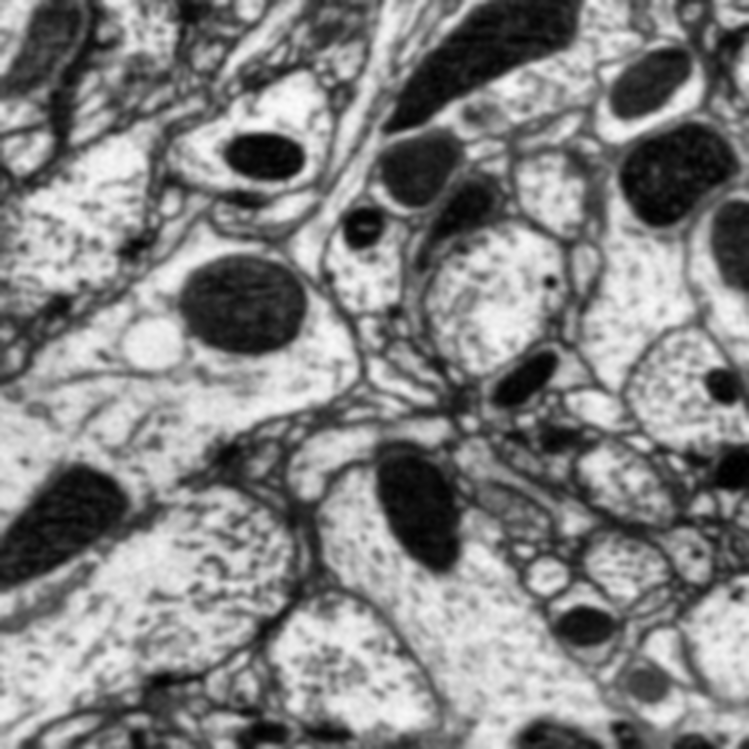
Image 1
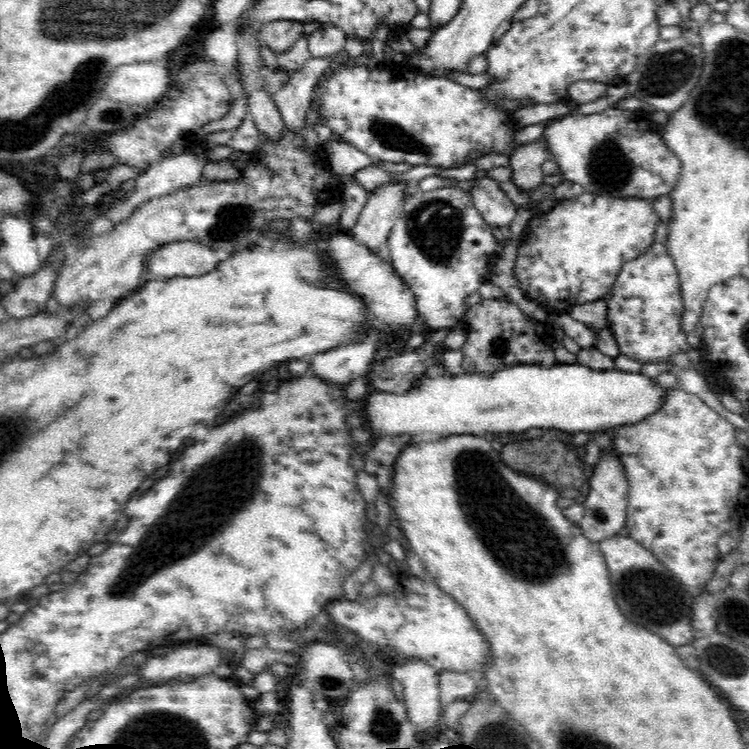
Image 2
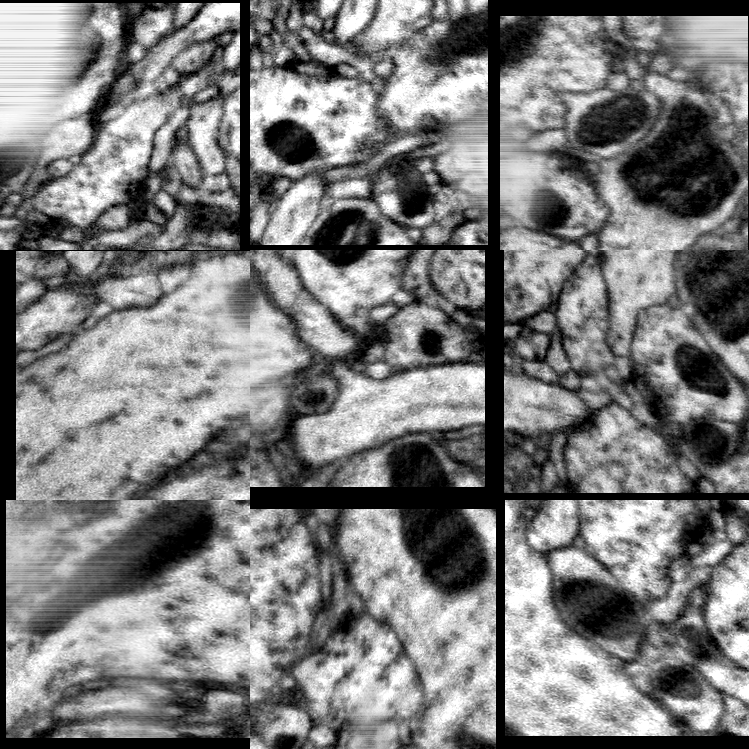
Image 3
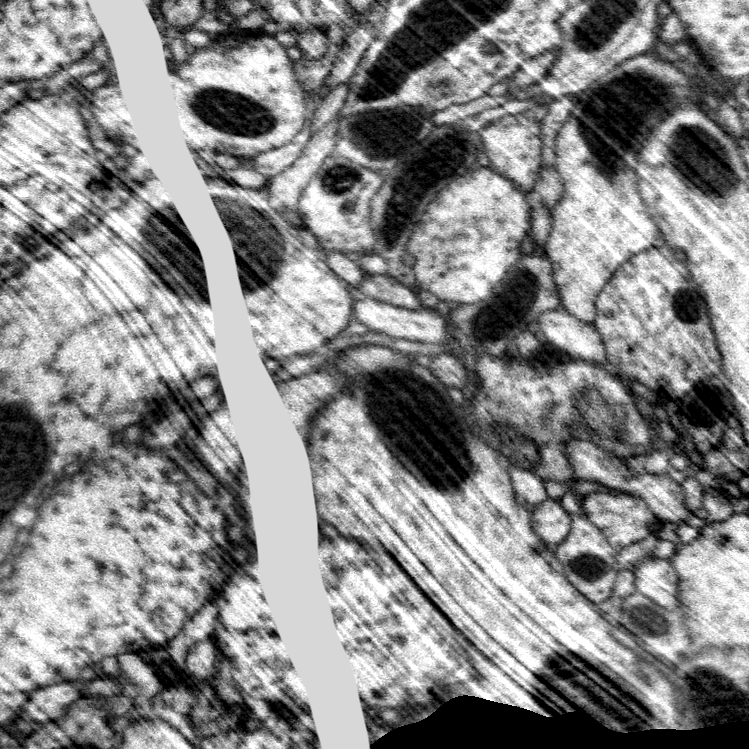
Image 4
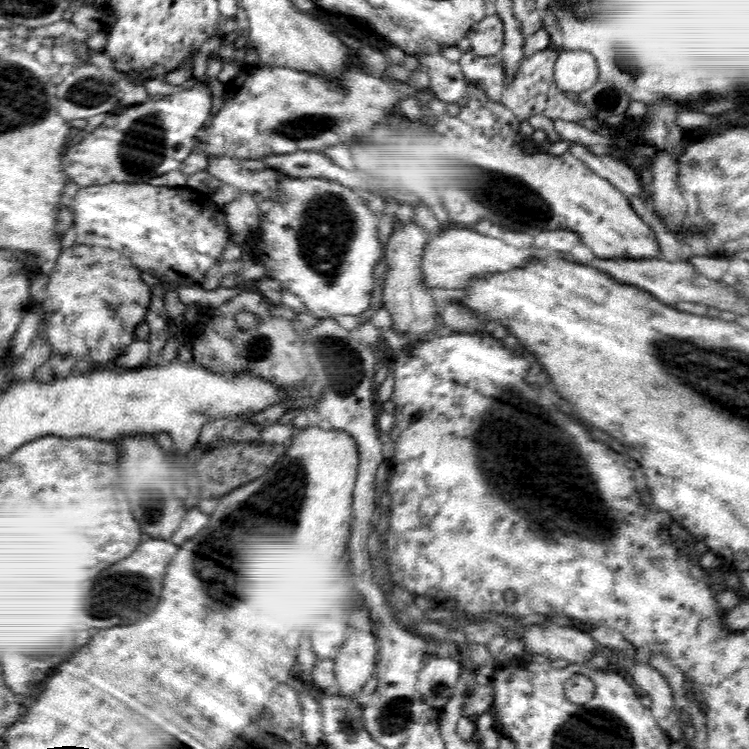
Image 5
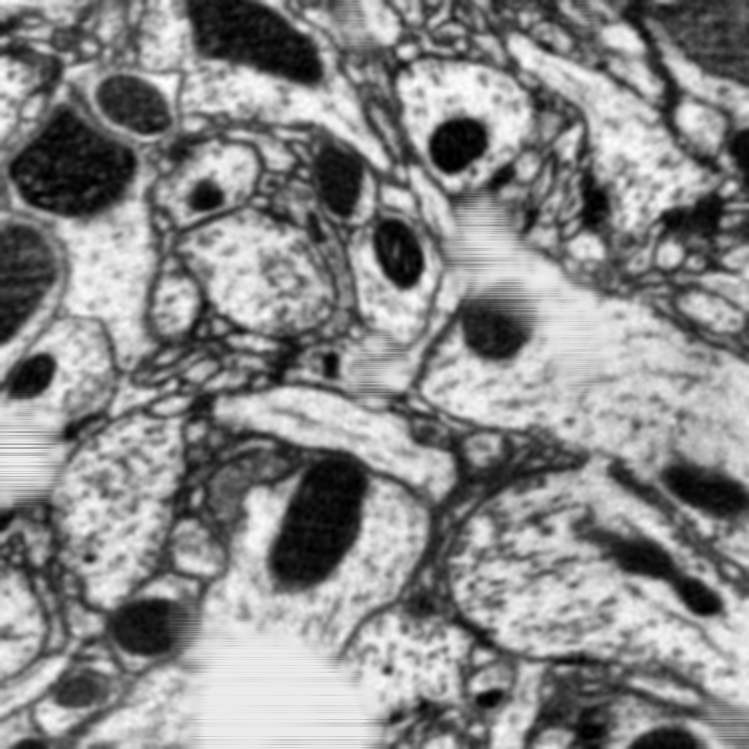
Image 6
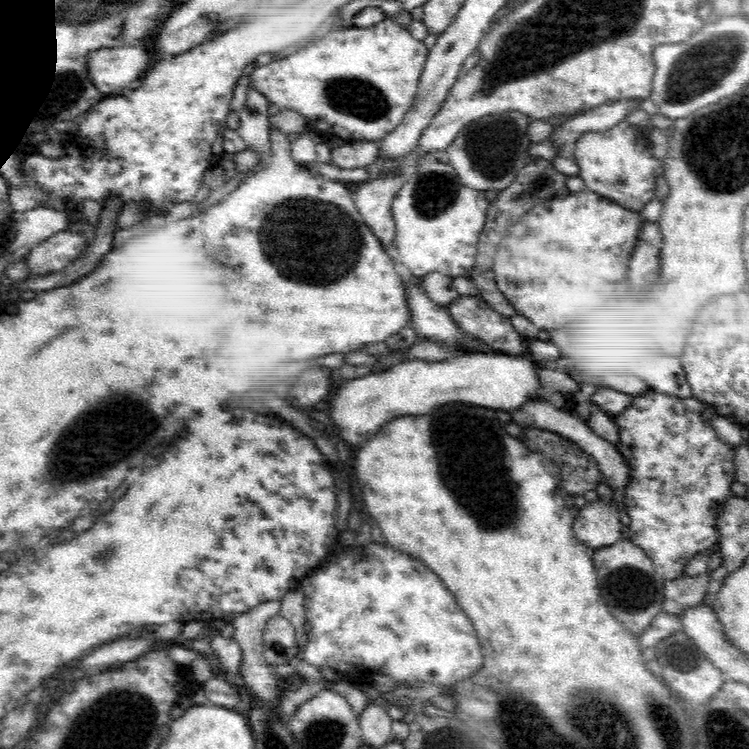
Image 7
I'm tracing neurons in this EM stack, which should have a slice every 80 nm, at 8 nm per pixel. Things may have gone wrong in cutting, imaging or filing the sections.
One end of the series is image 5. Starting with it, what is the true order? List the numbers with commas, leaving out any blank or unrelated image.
5, 2, 3, 6, 7, 1, 4

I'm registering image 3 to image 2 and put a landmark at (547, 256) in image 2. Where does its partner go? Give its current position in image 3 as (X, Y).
(472, 254)

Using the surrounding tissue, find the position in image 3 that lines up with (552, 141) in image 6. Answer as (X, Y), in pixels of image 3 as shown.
(188, 153)

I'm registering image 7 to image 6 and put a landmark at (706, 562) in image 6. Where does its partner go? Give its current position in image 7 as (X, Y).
(105, 513)

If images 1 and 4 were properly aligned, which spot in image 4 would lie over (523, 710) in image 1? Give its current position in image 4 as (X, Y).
(543, 646)

